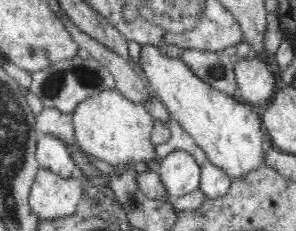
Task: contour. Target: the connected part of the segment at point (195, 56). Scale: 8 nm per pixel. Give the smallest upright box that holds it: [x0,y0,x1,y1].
[180,48,240,97]

